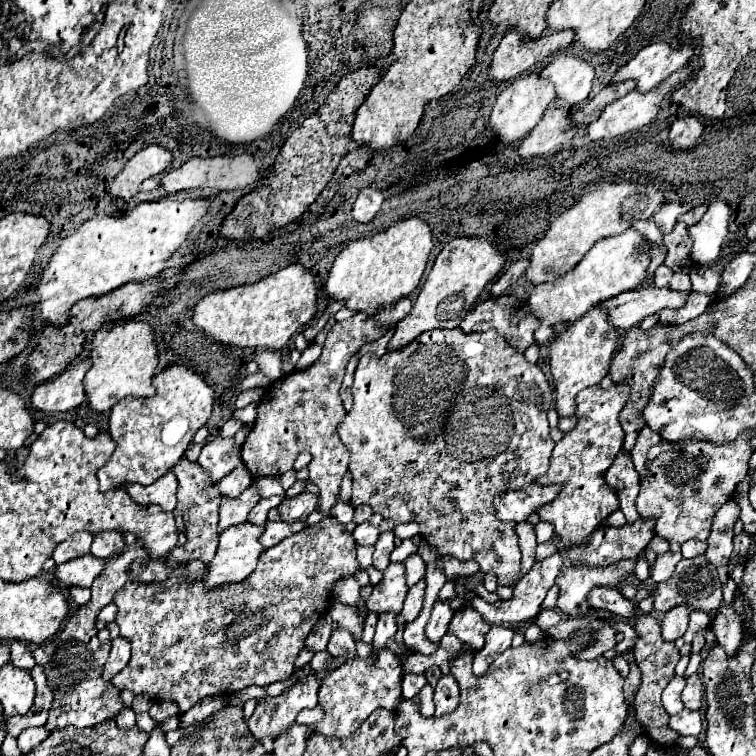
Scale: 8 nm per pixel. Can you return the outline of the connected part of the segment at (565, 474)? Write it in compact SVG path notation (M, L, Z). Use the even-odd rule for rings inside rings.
M616 384L610 390L604 390L600 386L584 388L576 396L576 428L564 434L564 438L556 444L550 460L550 470L540 480L536 480L538 484L562 486L562 490L552 502L536 508L540 520L550 522L554 526L554 534L560 538L560 554L566 554L572 546L588 542L594 530L600 528L608 520L608 516L620 508L618 492L606 484L604 474L612 466L624 442L624 430L618 422L618 414L624 406L624 400L628 400L628 386Z

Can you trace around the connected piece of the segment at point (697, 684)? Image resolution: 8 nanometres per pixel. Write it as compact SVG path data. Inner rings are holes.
M694 674L686 680L686 688L682 690L682 702L684 702L684 708L688 708L688 710L700 710L700 706L702 706L702 680L698 674Z

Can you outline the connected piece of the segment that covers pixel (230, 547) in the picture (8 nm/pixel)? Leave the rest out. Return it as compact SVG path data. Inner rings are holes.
M250 522L226 528L220 534L218 550L214 560L208 564L208 574L202 578L206 586L226 586L246 580L264 552L260 536L264 526L254 526Z

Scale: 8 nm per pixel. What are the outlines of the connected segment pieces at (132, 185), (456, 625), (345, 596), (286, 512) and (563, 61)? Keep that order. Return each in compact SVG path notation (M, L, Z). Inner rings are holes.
M148 146L144 150L140 150L124 168L122 174L118 174L112 182L110 182L110 194L118 200L128 200L132 196L136 196L140 192L140 184L146 178L152 178L160 172L166 172L172 164L174 156L170 150L162 148L162 146Z
M464 606L456 610L448 632L456 634L460 642L470 644L474 650L480 650L484 646L484 638L488 630L490 630L490 624L472 606Z
M348 574L344 578L340 578L332 590L332 596L336 602L342 602L342 604L348 604L352 608L356 608L362 624L366 622L366 616L368 616L368 608L366 608L366 602L362 600L360 596L360 584L358 580L354 578L354 574Z
M302 492L302 494L294 496L294 498L286 498L284 502L280 502L278 512L280 512L282 520L288 522L288 524L298 522L298 520L304 522L310 516L310 512L314 512L316 502L318 502L318 498L314 494Z
M558 52L540 74L556 86L560 100L564 100L568 106L576 106L584 102L592 90L594 66L574 54Z

